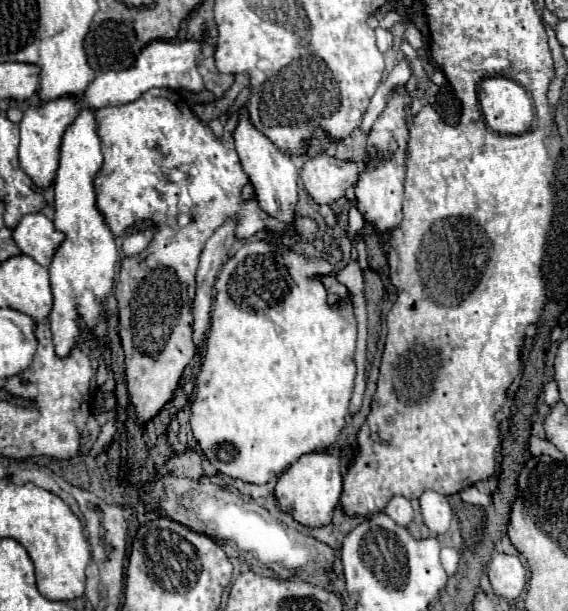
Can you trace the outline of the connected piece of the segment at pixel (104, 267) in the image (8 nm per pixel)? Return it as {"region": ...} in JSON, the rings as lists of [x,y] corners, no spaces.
{"region":[[[82,108],[62,136],[60,166],[54,180],[54,226],[66,236],[64,242],[56,248],[54,260],[50,264],[54,306],[48,320],[58,356],[66,356],[72,346],[78,344],[78,318],[86,326],[98,324],[106,296],[114,284],[114,272],[118,268],[118,250],[114,244],[114,234],[96,206],[94,180],[102,164],[102,142],[98,136],[98,122],[94,110]]]}

